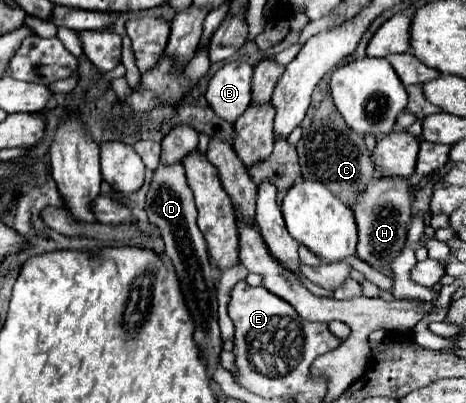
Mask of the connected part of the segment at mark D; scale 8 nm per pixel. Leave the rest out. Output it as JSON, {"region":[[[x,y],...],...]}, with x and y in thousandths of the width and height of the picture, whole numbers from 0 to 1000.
{"region":[[[352,409],[330,424],[330,444],[322,454],[322,474],[313,484],[313,524],[326,558],[339,563],[352,608],[356,608],[356,638],[369,653],[391,732],[399,742],[399,762],[412,782],[412,797],[421,806],[416,846],[429,866],[433,896],[442,901],[446,921],[459,921],[468,906],[468,886],[476,871],[476,836],[468,811],[468,752],[464,752],[464,697],[468,677],[451,658],[446,623],[442,623],[442,593],[421,563],[421,514],[412,494],[412,474],[399,454],[395,414],[391,409]]]}

